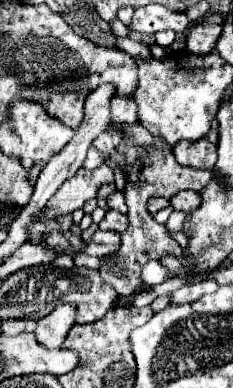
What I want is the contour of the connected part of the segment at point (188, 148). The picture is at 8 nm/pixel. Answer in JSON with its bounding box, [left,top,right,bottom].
[173,121,217,169]

